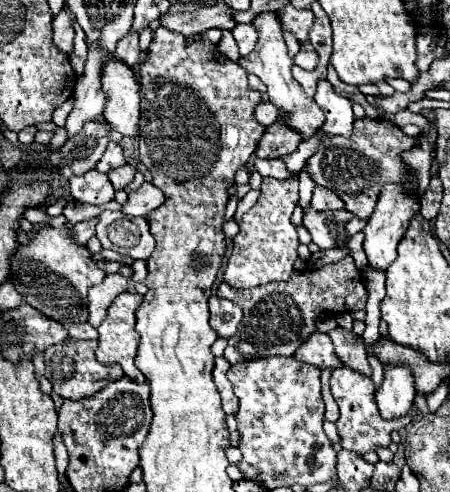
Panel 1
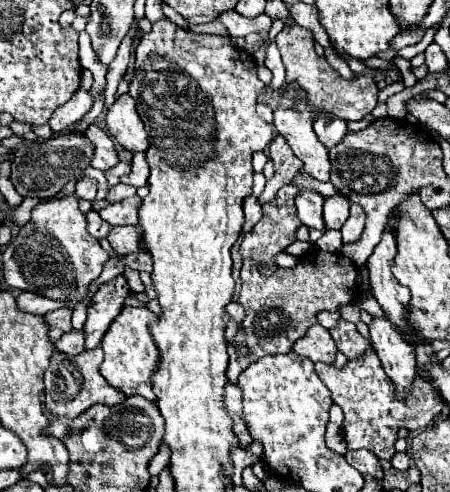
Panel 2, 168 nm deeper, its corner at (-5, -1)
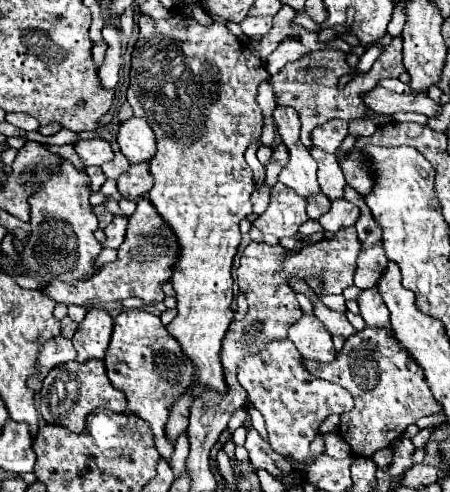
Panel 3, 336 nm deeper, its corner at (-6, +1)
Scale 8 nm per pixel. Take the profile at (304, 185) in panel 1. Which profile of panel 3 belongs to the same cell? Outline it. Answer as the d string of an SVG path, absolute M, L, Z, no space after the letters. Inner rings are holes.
M314 145L308 147L308 151L314 157L314 161L318 163L318 183L320 183L322 193L328 199L342 197L342 189L344 189L346 181L344 181L344 175L342 175L342 169L338 165L336 155L328 155Z

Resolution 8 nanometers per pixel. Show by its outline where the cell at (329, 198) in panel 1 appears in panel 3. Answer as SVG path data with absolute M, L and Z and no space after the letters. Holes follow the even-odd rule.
M334 199L330 211L320 217L320 225L324 227L324 231L336 233L342 227L354 225L358 215L360 215L360 211L358 211L358 207L354 203L346 201L346 199Z

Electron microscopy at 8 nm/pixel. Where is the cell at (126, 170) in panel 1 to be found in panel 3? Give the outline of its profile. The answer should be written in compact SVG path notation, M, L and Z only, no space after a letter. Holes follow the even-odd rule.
M116 151L114 159L102 165L102 171L104 171L104 175L106 175L108 179L118 179L128 167L130 167L130 161L128 161L120 151Z

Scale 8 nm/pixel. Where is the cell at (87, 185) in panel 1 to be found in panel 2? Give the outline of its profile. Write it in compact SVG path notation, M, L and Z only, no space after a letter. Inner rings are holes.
M83 177L77 181L77 191L75 195L79 199L87 199L87 201L95 201L95 195L97 195L97 181L91 179L91 177Z

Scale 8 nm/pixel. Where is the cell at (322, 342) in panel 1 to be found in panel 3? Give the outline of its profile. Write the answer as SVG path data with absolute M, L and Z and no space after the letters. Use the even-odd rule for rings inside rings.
M302 315L288 329L288 339L308 361L332 363L332 359L336 357L330 333L326 331L326 327L322 327L322 323L314 315Z

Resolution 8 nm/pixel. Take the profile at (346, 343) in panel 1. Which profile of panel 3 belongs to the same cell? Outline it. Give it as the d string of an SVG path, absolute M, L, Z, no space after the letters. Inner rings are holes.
M314 299L312 305L314 305L314 315L324 323L324 327L330 331L330 335L340 335L342 339L348 339L348 337L352 337L356 333L356 329L350 325L350 321L346 319L344 313L328 309L318 299Z

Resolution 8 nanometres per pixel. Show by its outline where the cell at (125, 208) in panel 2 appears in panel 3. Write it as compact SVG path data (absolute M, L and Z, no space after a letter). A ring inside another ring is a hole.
M114 215L112 223L104 229L104 233L106 233L106 241L102 243L102 247L118 249L118 247L120 247L120 243L122 243L122 239L124 239L126 223L128 223L128 217L124 217L124 215Z

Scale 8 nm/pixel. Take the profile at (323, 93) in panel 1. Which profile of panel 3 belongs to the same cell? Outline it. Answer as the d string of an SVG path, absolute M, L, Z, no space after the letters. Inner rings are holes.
M334 119L312 131L312 143L326 153L336 153L346 135L348 135L348 123Z

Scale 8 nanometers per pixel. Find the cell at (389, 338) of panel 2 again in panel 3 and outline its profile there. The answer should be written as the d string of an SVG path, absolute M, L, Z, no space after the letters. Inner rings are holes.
M374 287L362 291L362 295L358 297L358 305L366 325L390 331L390 313L386 311L386 305L382 303L382 297L378 295L378 291L374 291Z

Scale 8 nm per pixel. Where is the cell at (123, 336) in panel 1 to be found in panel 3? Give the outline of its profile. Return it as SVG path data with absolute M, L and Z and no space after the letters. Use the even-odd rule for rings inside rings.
M122 311L114 319L114 333L106 349L106 373L116 389L120 389L128 399L128 411L140 415L150 423L154 433L154 445L162 457L170 459L174 445L168 443L164 435L164 425L172 403L186 391L192 381L194 367L182 355L176 339L168 335L160 317L150 311Z

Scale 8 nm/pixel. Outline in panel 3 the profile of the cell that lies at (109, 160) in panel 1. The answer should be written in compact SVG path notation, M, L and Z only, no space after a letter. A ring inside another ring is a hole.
M98 137L96 139L80 139L80 141L76 141L74 149L86 167L102 165L114 157L110 143L104 139L98 139Z

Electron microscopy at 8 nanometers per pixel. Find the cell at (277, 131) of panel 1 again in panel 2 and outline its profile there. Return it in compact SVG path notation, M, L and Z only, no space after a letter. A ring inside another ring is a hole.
M277 135L275 141L269 145L269 157L275 163L275 175L271 181L267 181L263 193L259 195L261 205L269 203L275 197L277 189L293 183L295 173L301 169L301 161L295 157L295 153L289 149L287 141L281 135Z

